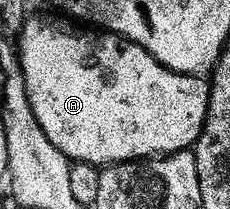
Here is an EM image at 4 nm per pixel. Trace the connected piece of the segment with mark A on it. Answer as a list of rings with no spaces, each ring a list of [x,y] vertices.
[[[32,16],[17,38],[19,58],[23,64],[25,83],[29,91],[29,103],[33,103],[33,115],[37,115],[37,123],[41,123],[45,135],[49,135],[49,143],[53,143],[53,147],[60,149],[72,162],[106,167],[120,165],[123,161],[145,161],[152,157],[165,157],[168,153],[185,153],[199,142],[211,106],[211,86],[203,77],[186,77],[184,73],[166,69],[157,59],[153,59],[153,55],[149,55],[132,41],[120,40],[114,35],[100,35],[95,31],[91,31],[91,34],[82,33],[81,30],[74,29],[79,27],[70,20],[59,20],[63,21],[54,21],[51,17]]]

